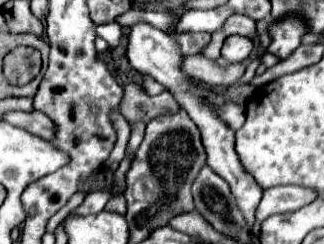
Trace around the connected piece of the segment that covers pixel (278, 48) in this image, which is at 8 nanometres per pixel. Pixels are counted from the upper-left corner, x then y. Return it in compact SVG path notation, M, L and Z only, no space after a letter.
M284 18L280 22L272 22L270 34L272 42L268 46L268 52L282 60L300 46L300 38L306 34L306 26L298 18Z

